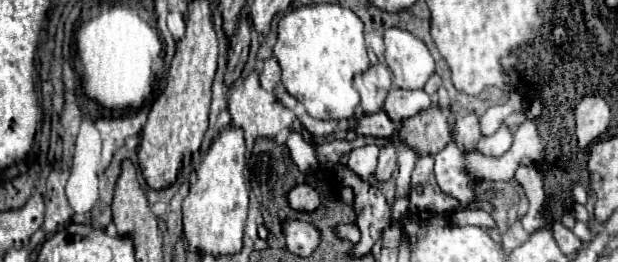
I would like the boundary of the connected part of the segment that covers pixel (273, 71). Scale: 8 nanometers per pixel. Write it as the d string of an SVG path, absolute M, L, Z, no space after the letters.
M270 57L264 61L262 73L260 73L260 85L266 91L274 91L274 87L280 83L280 65L276 61L276 57Z

